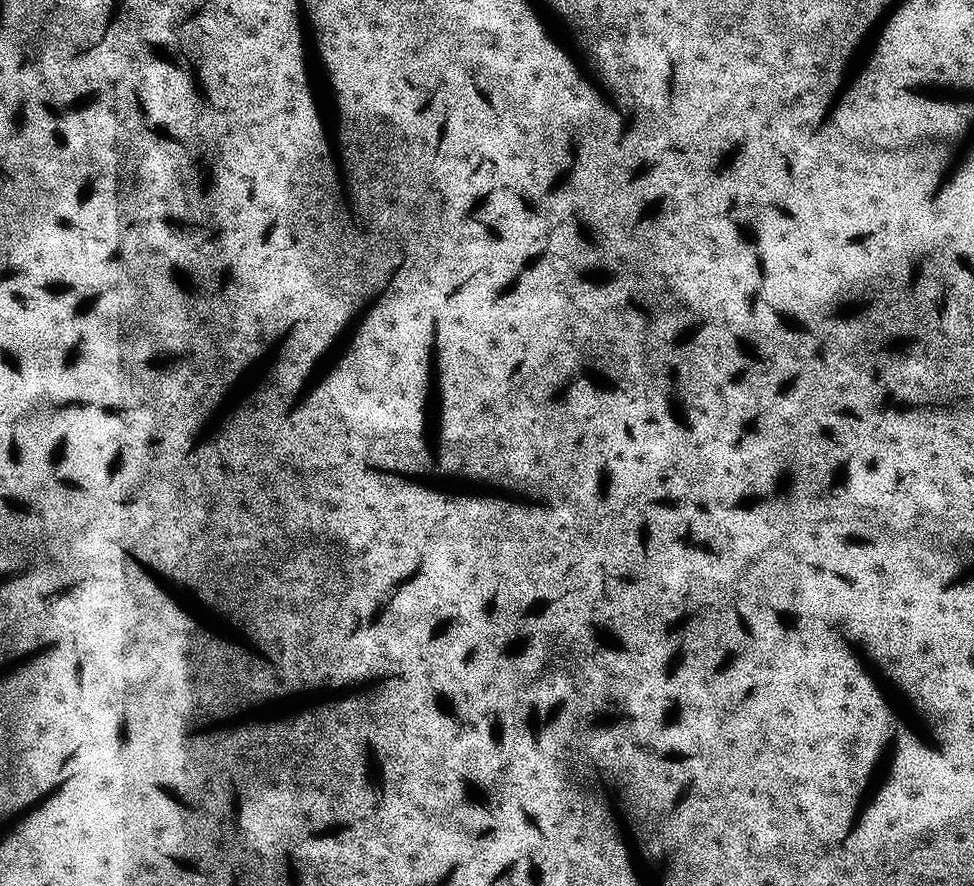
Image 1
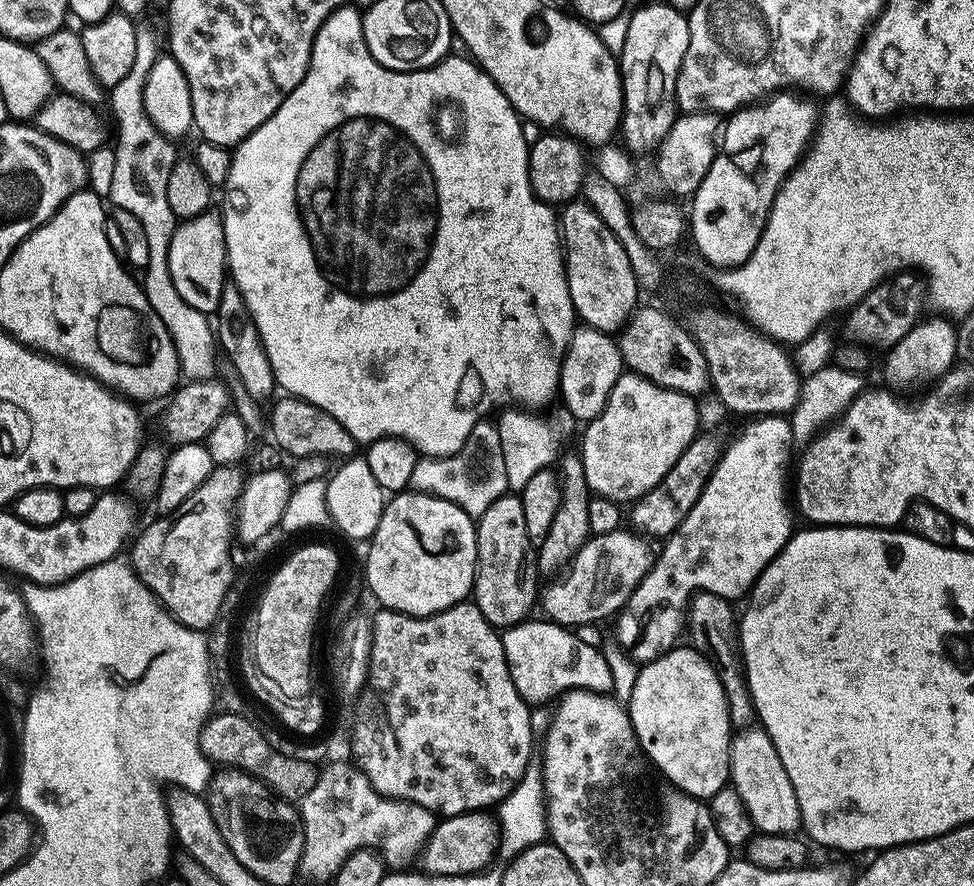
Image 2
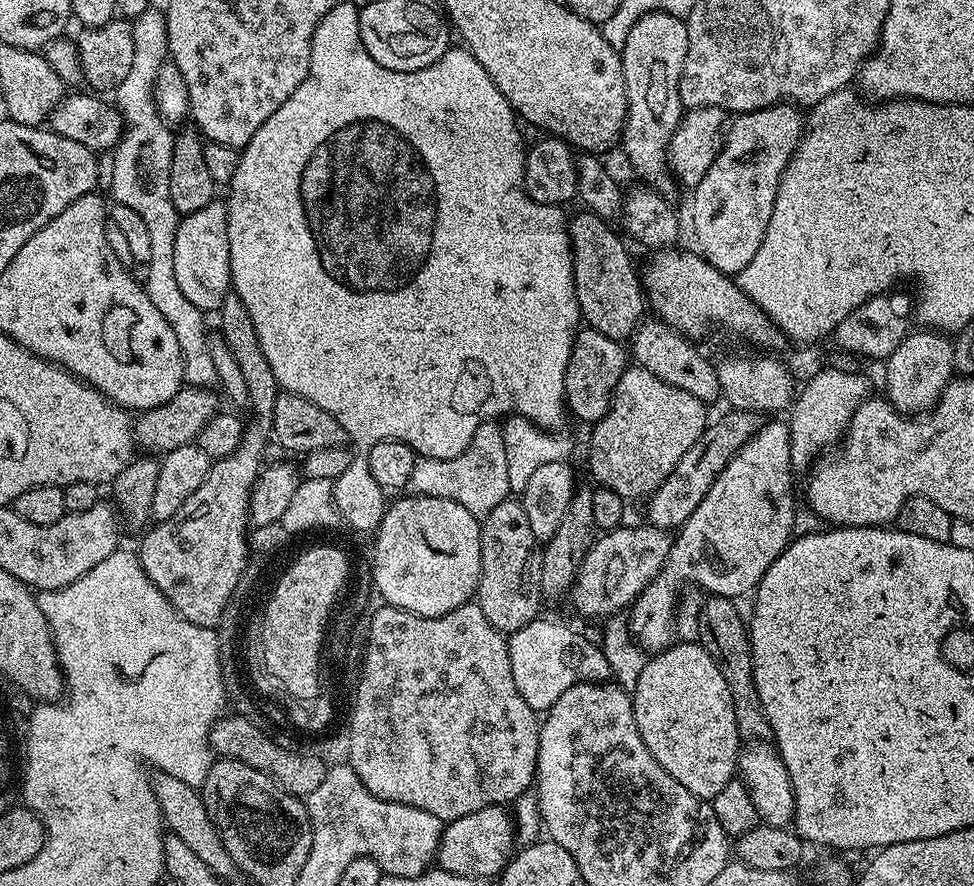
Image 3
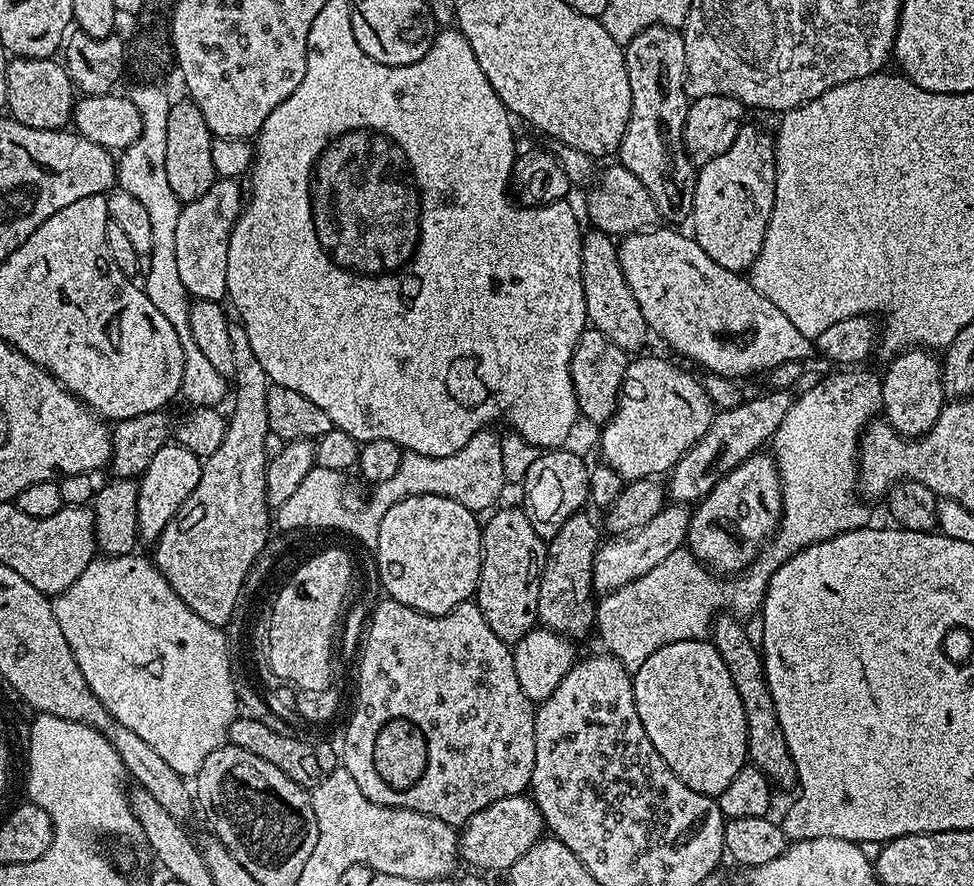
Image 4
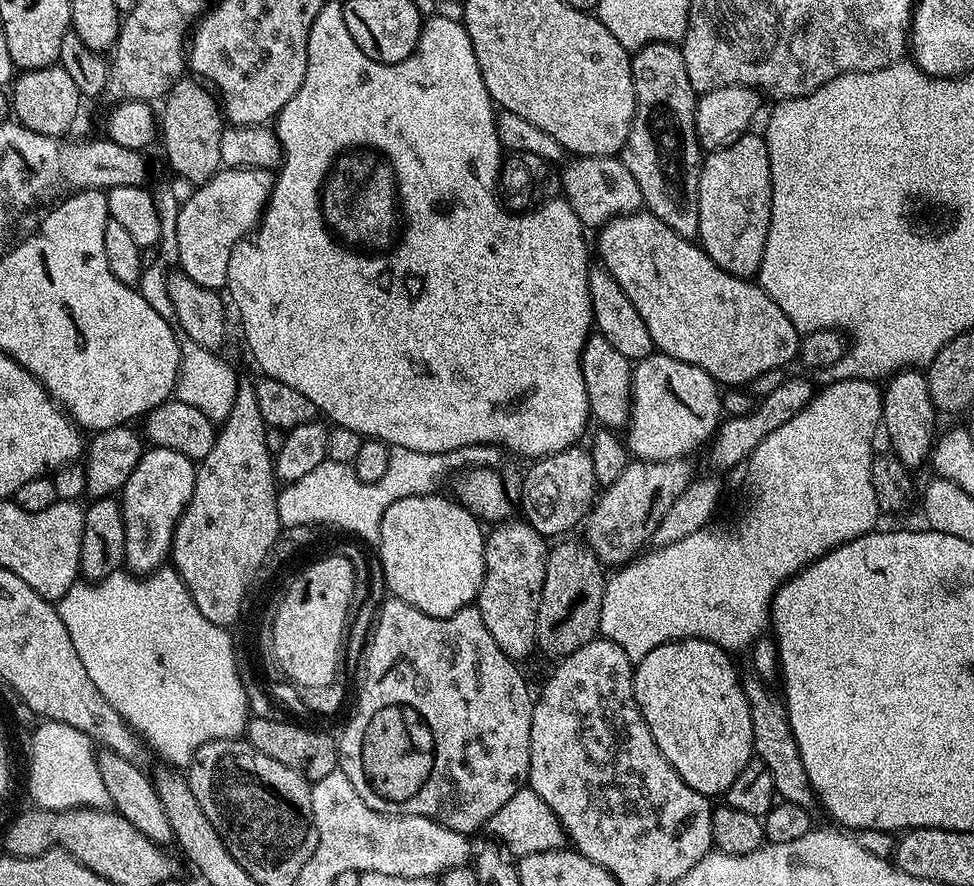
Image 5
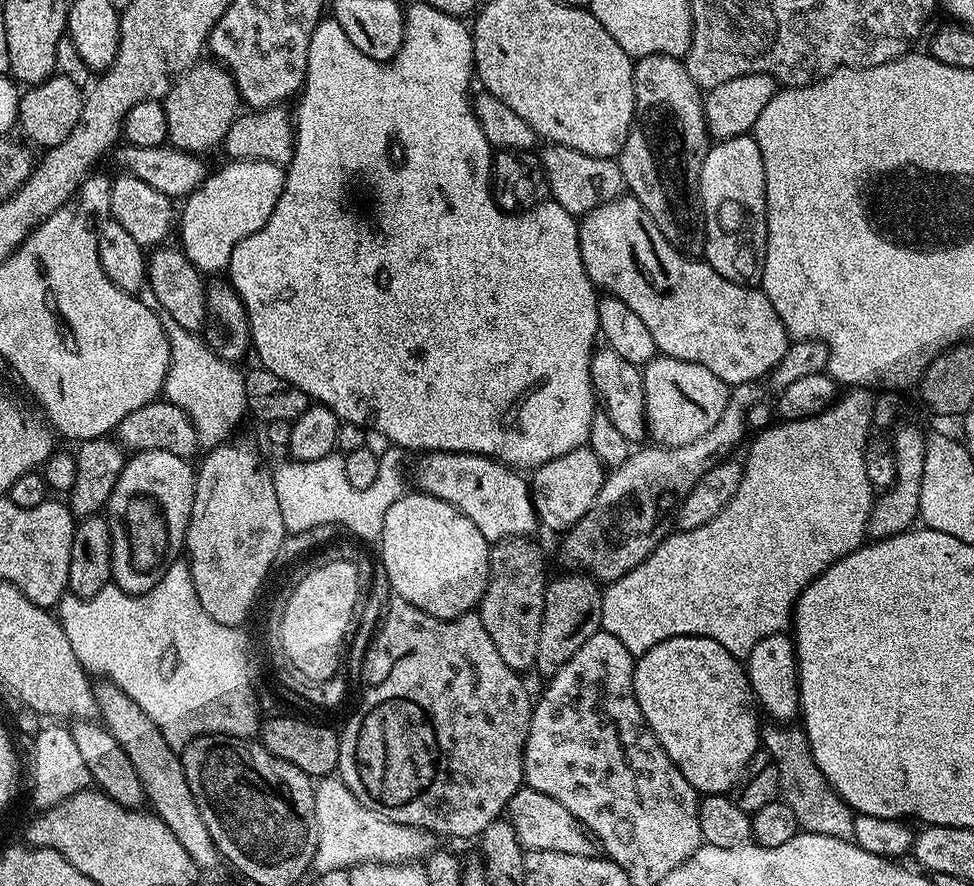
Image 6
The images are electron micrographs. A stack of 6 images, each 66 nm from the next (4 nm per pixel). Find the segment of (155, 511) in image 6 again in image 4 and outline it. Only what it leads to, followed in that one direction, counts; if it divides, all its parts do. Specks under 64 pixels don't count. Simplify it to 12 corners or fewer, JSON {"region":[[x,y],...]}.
{"region":[[169,442],[138,480],[140,540],[155,542],[198,486],[201,457]]}

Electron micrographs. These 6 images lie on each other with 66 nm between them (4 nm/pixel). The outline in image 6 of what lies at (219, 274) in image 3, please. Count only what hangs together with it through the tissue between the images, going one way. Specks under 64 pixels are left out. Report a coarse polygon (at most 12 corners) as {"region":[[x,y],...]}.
{"region":[[232,160],[183,201],[179,247],[223,273],[284,189],[274,162]]}

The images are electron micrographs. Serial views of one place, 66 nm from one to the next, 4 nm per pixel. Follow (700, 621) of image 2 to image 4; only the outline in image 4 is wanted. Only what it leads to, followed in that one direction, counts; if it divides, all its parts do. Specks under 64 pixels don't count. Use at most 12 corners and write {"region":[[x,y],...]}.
{"region":[[732,614],[710,642],[722,654],[748,727],[748,759],[777,789],[795,789],[757,641]]}

